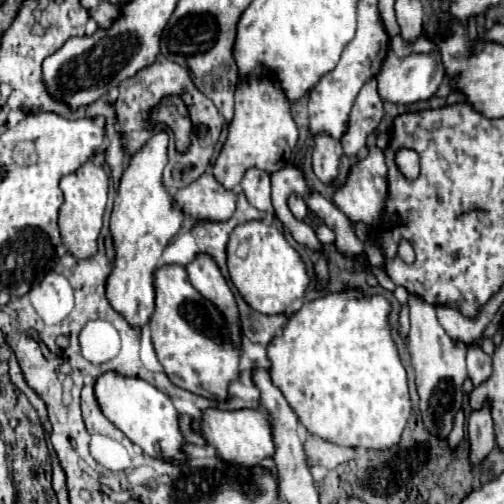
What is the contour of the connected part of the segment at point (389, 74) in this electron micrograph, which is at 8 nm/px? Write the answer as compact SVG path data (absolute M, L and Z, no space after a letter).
M396 35L390 38L388 55L380 67L378 93L386 101L410 105L416 101L426 101L426 99L436 97L436 91L442 85L444 77L446 77L446 67L432 39L424 35L416 43L406 43L401 35Z

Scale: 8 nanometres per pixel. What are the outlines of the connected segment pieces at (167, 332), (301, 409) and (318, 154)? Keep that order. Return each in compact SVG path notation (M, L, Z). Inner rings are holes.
M164 265L156 271L156 299L150 331L168 379L190 393L226 401L228 385L238 381L240 375L240 353L230 341L224 315L194 289L182 265Z
M344 287L304 303L290 317L282 335L268 345L272 383L276 383L310 433L344 447L388 449L400 441L412 405L408 375L392 339L390 313L392 303L384 295L366 295L358 287Z
M318 135L314 137L314 143L316 143L312 153L314 173L322 183L332 185L338 177L338 167L340 167L340 157L336 155L338 141L334 141L328 135Z

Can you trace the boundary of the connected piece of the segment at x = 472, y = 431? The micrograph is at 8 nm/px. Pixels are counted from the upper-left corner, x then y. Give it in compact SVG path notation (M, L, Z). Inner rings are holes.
M484 401L482 409L472 411L468 419L468 435L472 445L472 463L480 463L480 459L484 459L484 455L488 455L492 447L496 447L490 401Z

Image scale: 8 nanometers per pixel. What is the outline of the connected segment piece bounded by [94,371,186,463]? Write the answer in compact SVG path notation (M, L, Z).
M106 371L96 379L94 385L96 401L102 413L146 455L150 457L172 457L174 461L182 463L186 459L182 447L182 435L178 429L178 411L174 409L170 397L158 391L144 379L138 377L124 377L118 371Z

